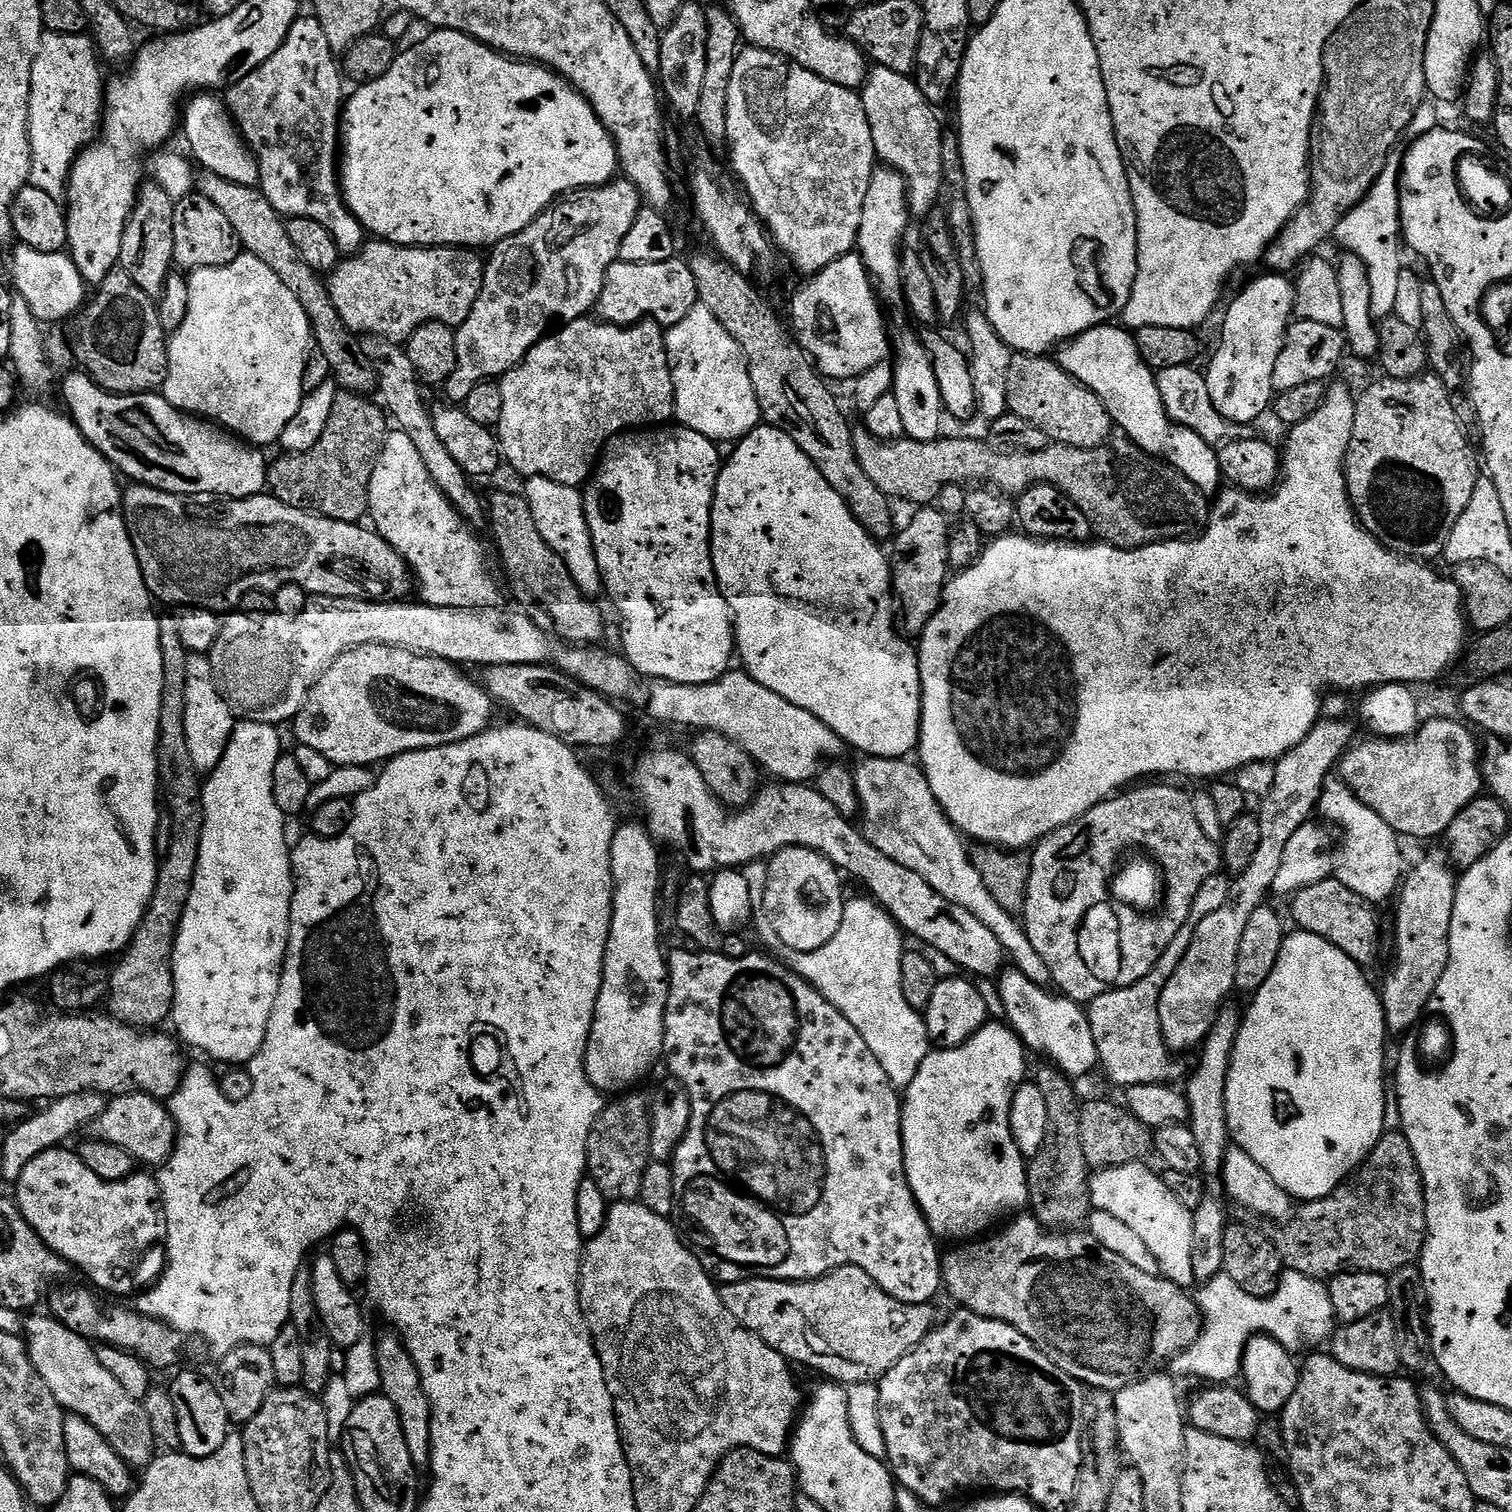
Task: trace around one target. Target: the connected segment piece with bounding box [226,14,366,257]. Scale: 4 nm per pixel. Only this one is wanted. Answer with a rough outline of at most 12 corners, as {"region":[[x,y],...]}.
{"region":[[311,14],[226,103],[285,218],[345,257],[366,233],[338,183],[345,81]]}

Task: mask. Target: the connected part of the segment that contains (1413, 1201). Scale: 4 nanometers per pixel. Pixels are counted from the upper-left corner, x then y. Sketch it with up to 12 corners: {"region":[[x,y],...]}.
{"region":[[1403,1131],[1270,1235],[1287,1271],[1397,1272],[1428,1239]]}

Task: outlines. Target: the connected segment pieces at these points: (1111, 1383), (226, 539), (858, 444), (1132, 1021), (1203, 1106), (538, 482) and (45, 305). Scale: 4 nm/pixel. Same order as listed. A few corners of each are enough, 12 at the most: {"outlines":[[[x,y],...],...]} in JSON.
{"outlines":[[[1020,1214],[956,1246],[957,1305],[1113,1394],[1200,1336],[1197,1301]],[[133,483],[148,593],[239,609],[287,584],[404,602],[402,554],[363,523]],[[1127,438],[1037,452],[879,440],[866,478],[931,505],[951,484],[1062,490],[1093,533],[1141,548],[1207,525],[1209,497]],[[1232,880],[1202,882],[1182,930],[1142,978],[1086,1011],[1099,1067],[1127,1090],[1175,1081],[1158,1002]],[[1221,1008],[1188,1080],[1204,1197],[1192,1212],[1196,1284],[1221,1275],[1230,1223],[1226,1078],[1241,1009]],[[527,477],[542,538],[584,596],[603,591],[581,489]],[[13,247],[10,284],[34,318],[75,317],[86,285],[71,255]]]}

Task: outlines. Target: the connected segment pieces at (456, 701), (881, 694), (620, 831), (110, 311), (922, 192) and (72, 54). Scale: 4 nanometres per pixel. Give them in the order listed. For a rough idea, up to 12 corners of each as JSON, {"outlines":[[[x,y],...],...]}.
{"outlines":[[[385,644],[343,652],[296,744],[379,765],[485,732],[463,667]],[[790,434],[723,461],[712,565],[754,682],[920,742],[885,549]],[[610,842],[612,925],[584,1055],[624,1094],[664,1055],[660,852]],[[119,266],[74,320],[72,352],[118,396],[163,389],[157,301]],[[879,66],[862,99],[876,159],[923,218],[945,187],[937,109]],[[48,32],[30,74],[31,187],[63,201],[97,139],[87,35]]]}

